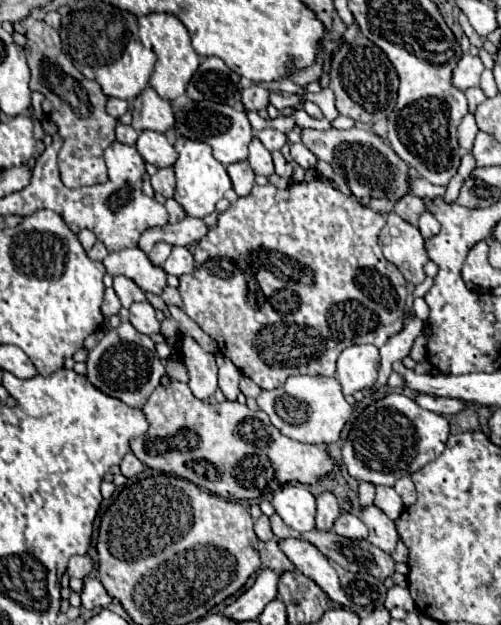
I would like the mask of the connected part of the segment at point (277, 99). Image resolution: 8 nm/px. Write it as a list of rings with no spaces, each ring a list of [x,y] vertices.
[[[270,92],[270,104],[274,104],[278,110],[284,110],[288,106],[294,106],[296,102],[300,102],[302,96],[290,96],[290,98],[284,98],[280,92]]]

